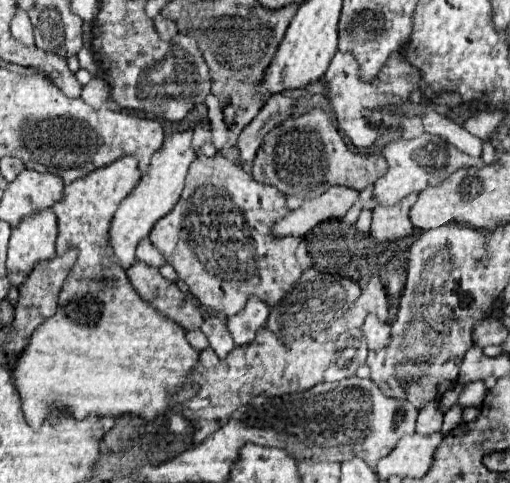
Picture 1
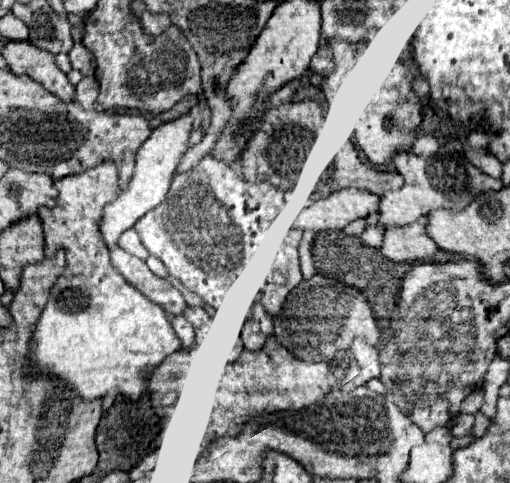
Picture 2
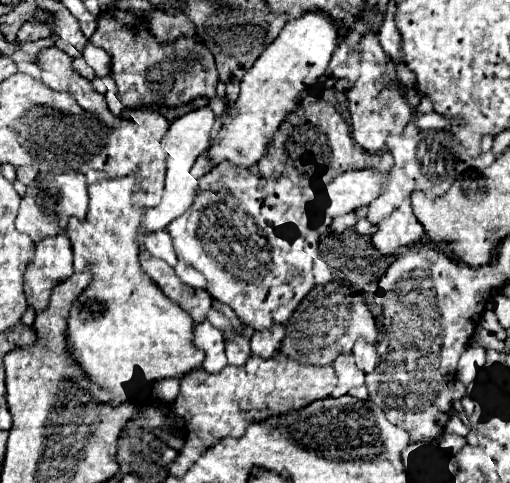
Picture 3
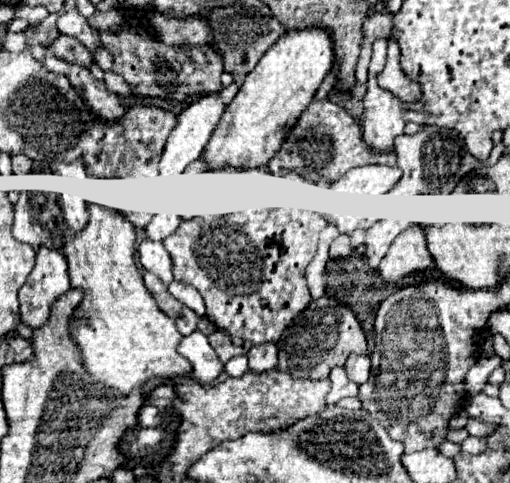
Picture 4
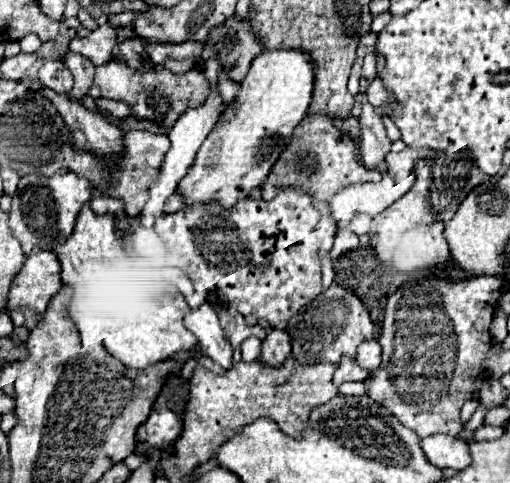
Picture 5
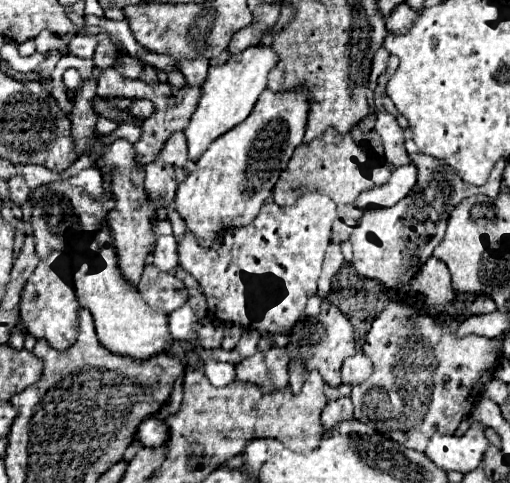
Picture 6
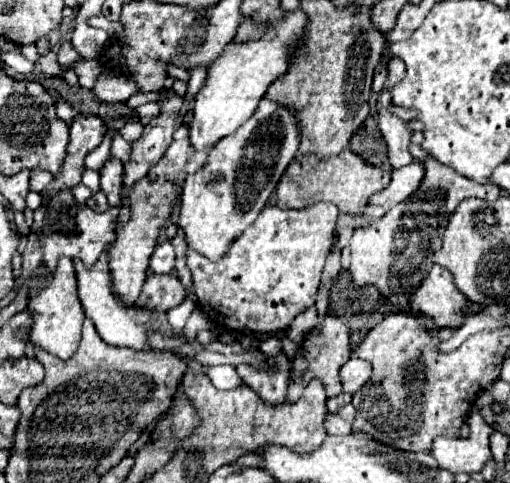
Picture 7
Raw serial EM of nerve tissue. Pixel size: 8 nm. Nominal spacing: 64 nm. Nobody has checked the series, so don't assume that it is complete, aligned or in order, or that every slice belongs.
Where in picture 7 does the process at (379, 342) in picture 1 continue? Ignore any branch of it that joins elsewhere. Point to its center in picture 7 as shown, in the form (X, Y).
(355, 373)

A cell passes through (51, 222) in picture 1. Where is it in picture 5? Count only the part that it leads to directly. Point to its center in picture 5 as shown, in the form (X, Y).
(39, 280)

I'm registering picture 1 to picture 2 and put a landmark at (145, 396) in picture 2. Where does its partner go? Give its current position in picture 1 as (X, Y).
(157, 412)

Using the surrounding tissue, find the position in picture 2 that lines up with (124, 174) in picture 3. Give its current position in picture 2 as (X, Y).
(94, 172)

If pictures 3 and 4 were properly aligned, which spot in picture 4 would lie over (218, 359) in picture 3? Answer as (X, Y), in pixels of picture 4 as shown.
(212, 368)

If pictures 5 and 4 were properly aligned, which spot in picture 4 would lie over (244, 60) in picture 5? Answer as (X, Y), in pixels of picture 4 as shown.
(254, 49)

